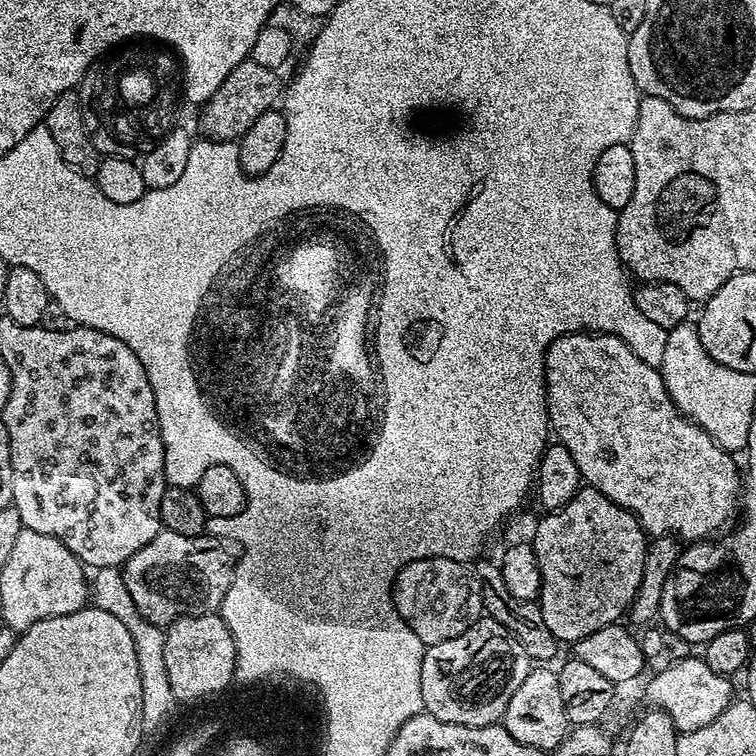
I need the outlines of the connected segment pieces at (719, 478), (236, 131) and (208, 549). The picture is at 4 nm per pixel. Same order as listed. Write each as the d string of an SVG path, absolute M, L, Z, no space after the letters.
M608 330L559 336L544 355L544 388L548 391L551 431L555 439L570 450L570 458L574 458L578 466L581 481L635 514L636 521L649 537L672 536L680 532L681 541L699 542L715 537L725 527L723 524L732 515L737 515L742 472L732 461L735 460L733 453L718 446L677 410L659 368L642 362L622 338Z
M247 59L234 70L214 90L212 97L199 109L200 128L205 137L216 141L239 141L258 122L263 112L271 112L277 107L276 99L281 99L282 84L280 88L281 73L274 68L267 68L259 64L257 60Z
M161 530L138 554L134 554L122 565L126 590L130 590L130 598L134 598L134 606L142 614L144 620L151 624L167 626L178 618L189 615L207 616L215 613L222 601L224 592L230 586L234 571L234 556L228 553L228 548L220 544L220 540L211 534L202 536L187 536Z

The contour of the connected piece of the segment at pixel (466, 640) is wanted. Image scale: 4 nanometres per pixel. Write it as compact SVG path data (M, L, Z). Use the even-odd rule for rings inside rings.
M481 618L458 638L427 645L422 658L422 702L429 716L458 726L481 728L503 717L514 690L530 670L526 650L498 621Z

